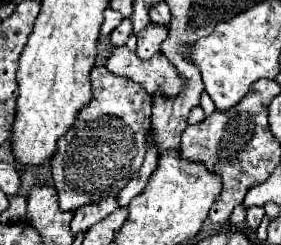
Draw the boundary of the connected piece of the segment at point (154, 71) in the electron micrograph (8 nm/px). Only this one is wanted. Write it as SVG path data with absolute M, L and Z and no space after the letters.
M120 46L106 60L106 68L116 76L126 76L132 82L138 82L152 98L176 98L186 86L186 78L178 74L176 66L164 54L156 54L150 60L140 60L126 46Z

